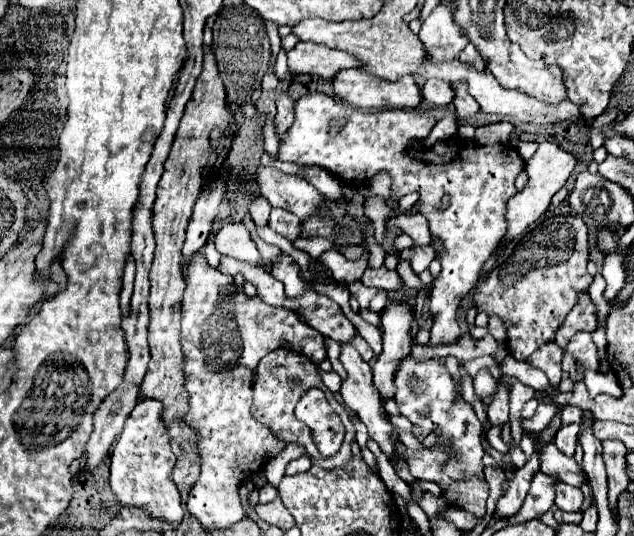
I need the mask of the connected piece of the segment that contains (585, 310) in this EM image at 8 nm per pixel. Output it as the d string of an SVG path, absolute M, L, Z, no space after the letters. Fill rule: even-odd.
M579 292L579 302L565 318L563 326L559 328L559 332L555 336L555 342L561 348L565 348L577 330L595 330L597 322L599 322L599 316L597 316L597 308L595 308L593 300L589 298L587 292Z

